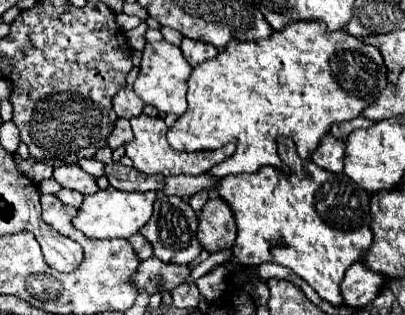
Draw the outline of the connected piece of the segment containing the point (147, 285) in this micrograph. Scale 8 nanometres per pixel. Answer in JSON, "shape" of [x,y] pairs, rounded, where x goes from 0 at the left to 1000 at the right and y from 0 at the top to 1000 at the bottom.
{"shape":[[[388,819],[353,825],[338,851],[338,883],[328,883],[328,908],[338,908],[338,927],[407,927],[427,921],[432,908],[452,902],[467,876],[467,844],[437,844],[437,838],[407,838]]]}

